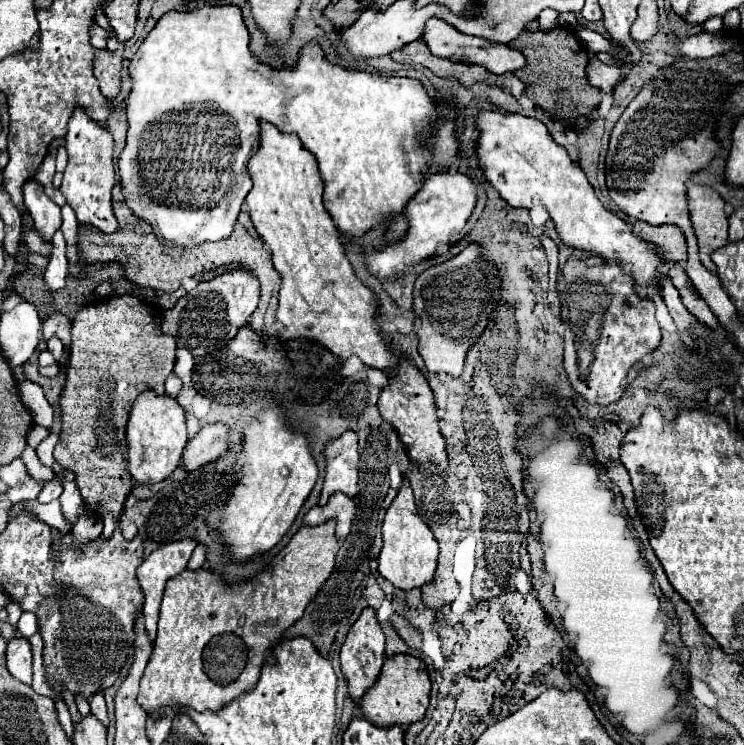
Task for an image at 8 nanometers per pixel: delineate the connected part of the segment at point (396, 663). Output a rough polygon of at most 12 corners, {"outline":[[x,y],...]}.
{"outline":[[386,658],[358,702],[380,728],[410,726],[430,704],[426,664]]}

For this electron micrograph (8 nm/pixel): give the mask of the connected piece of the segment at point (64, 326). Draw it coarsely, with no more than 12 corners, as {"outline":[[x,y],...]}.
{"outline":[[61,313],[41,322],[46,341],[57,336],[65,348],[71,345],[71,323]]}

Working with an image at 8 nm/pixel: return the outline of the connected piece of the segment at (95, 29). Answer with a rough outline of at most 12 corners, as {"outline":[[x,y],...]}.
{"outline":[[96,22],[90,24],[92,46],[106,46],[108,34]]}

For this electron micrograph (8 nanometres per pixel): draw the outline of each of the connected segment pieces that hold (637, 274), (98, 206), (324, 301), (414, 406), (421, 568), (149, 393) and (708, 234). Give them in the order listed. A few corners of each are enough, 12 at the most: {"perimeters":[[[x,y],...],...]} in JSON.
{"perimeters":[[[480,110],[478,166],[542,204],[566,246],[618,264],[638,300],[670,264],[602,206],[540,120]],[[82,106],[68,120],[62,194],[114,232],[114,142]],[[260,122],[250,220],[282,276],[280,340],[390,370],[298,136]],[[400,358],[378,410],[414,462],[444,464],[434,394]],[[408,478],[384,516],[378,572],[400,590],[432,580],[438,542]],[[144,390],[130,410],[128,470],[168,478],[188,442],[184,408]],[[690,182],[688,208],[700,244],[700,260],[728,244],[724,198]]]}

